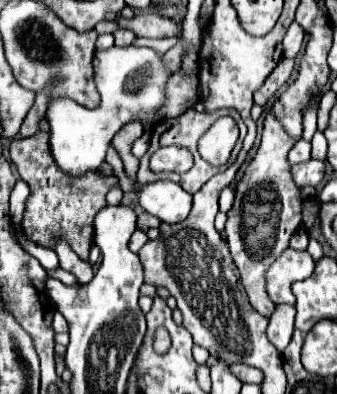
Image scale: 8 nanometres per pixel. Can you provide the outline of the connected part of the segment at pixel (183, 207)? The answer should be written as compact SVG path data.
M155 181L151 185L143 185L139 193L141 207L165 223L183 221L191 211L191 199L193 197L173 181Z

